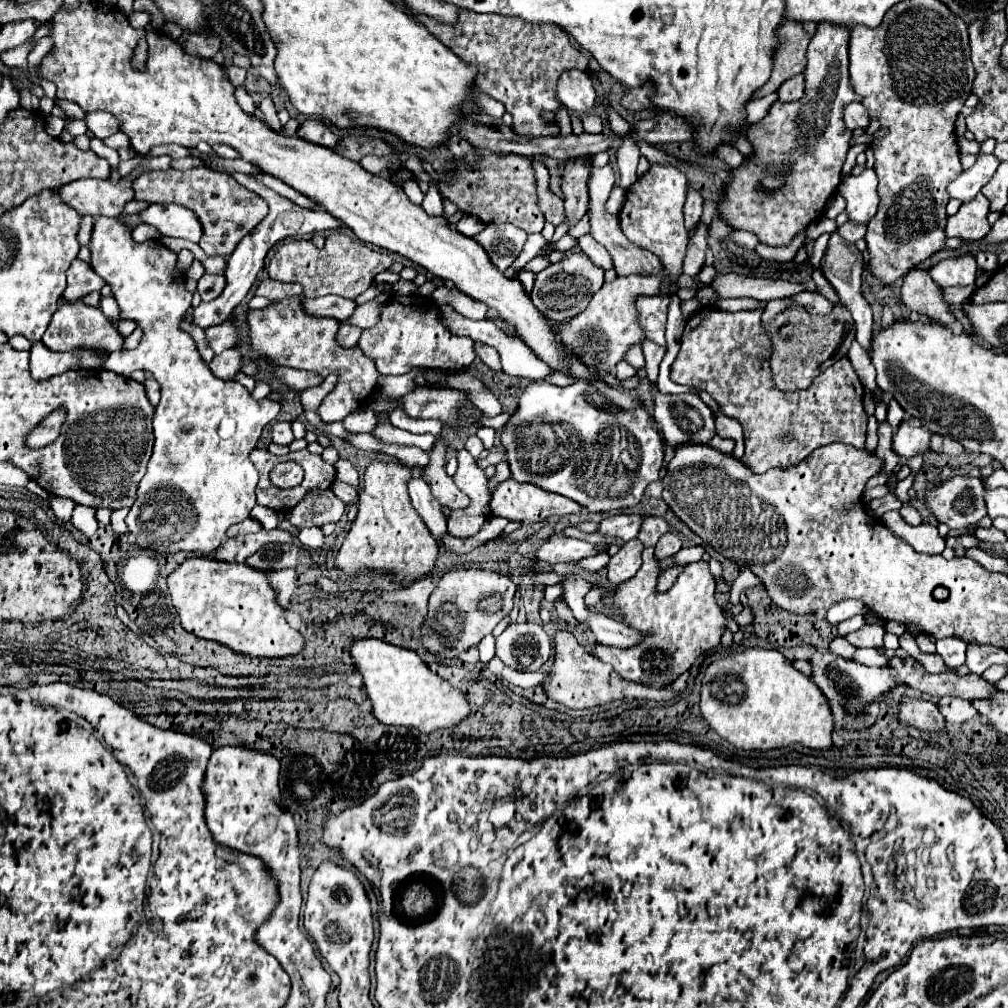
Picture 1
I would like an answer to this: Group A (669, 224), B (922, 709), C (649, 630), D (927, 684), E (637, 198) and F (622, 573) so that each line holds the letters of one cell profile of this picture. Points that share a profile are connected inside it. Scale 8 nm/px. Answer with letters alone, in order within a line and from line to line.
A E
B
C
D
F

